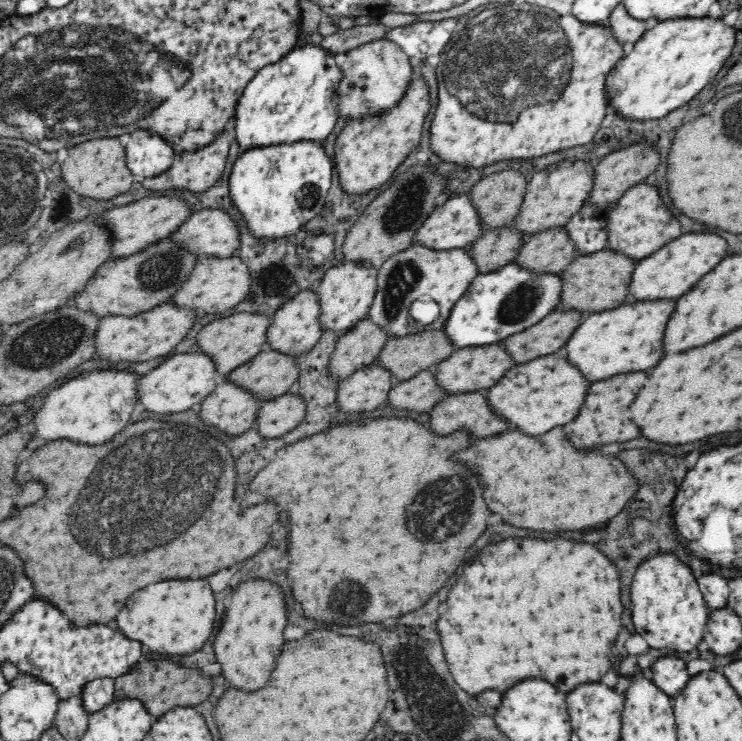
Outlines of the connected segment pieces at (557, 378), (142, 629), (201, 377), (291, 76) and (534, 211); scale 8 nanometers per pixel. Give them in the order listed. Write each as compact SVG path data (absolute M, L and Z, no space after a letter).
M552 353L526 364L515 364L505 372L496 386L487 390L485 396L488 396L489 405L496 414L500 414L504 420L510 420L526 434L540 436L556 426L568 424L578 416L588 392L588 380L566 358Z
M168 580L162 584L150 584L142 590L138 590L134 596L128 598L126 608L118 614L118 630L126 634L132 640L138 640L146 644L150 650L160 654L192 654L200 650L210 634L214 632L212 622L216 620L214 612L214 592L210 588L208 580Z
M200 350L190 354L174 354L167 357L157 368L139 378L137 391L139 402L144 404L145 410L156 414L172 414L189 410L194 404L203 401L217 384L219 374L215 360Z
M302 42L278 63L258 71L235 108L234 140L240 148L292 144L298 140L321 142L328 138L339 117L338 90L343 79L335 56L320 44Z
M572 158L554 162L547 168L536 170L528 178L527 193L513 224L524 236L529 236L567 222L588 202L594 186L595 167L589 160Z

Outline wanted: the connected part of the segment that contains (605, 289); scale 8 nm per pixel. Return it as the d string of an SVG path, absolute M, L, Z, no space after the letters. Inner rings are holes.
M610 248L588 252L588 254L577 254L560 274L563 282L560 309L598 312L624 304L628 296L632 272L634 272L634 262L630 257Z

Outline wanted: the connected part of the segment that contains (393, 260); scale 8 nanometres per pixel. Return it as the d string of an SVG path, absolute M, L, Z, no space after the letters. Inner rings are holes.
M419 242L393 254L380 266L377 274L377 293L369 310L369 319L382 327L390 337L414 334L419 329L443 329L452 308L466 294L470 283L480 274L478 265L467 248L435 250ZM418 299L436 302L439 308L438 320L419 327L410 316L410 306Z

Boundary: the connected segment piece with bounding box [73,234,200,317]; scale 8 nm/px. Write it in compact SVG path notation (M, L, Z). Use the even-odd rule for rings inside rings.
M173 234L162 240L158 240L150 246L132 254L120 258L110 258L94 273L84 291L75 296L73 304L84 312L92 311L100 317L108 315L136 316L142 310L150 310L172 300L172 296L189 279L200 255L192 254L183 244L180 244Z

